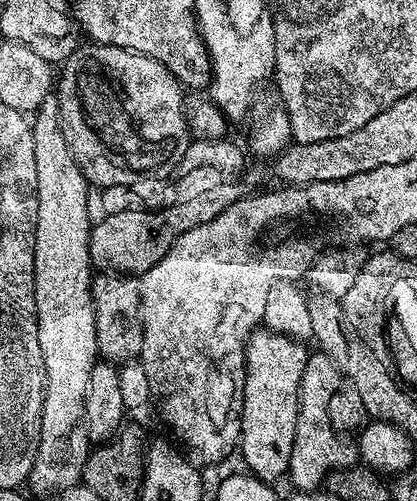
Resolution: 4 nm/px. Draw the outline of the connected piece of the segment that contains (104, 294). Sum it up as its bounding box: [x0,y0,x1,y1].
[93,272,143,362]

